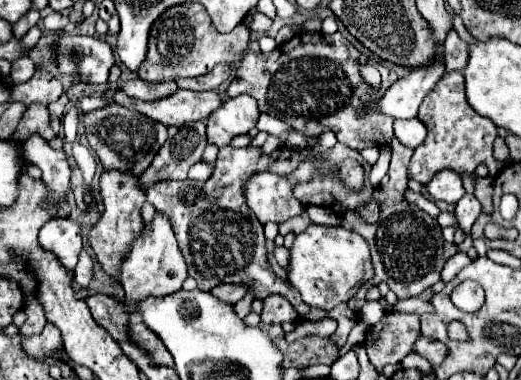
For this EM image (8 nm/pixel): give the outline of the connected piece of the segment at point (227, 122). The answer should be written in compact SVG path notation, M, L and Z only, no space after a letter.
M251 96L227 98L215 112L207 116L207 142L227 146L233 136L247 134L259 118L257 102Z

